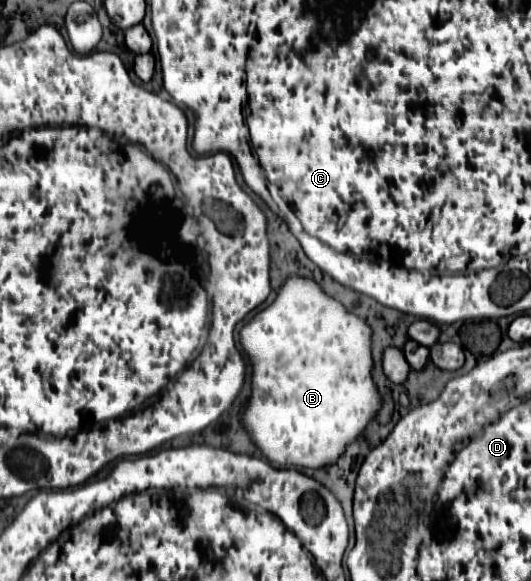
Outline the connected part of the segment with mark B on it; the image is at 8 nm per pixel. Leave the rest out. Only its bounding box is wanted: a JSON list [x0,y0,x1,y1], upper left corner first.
[240,277,382,470]

